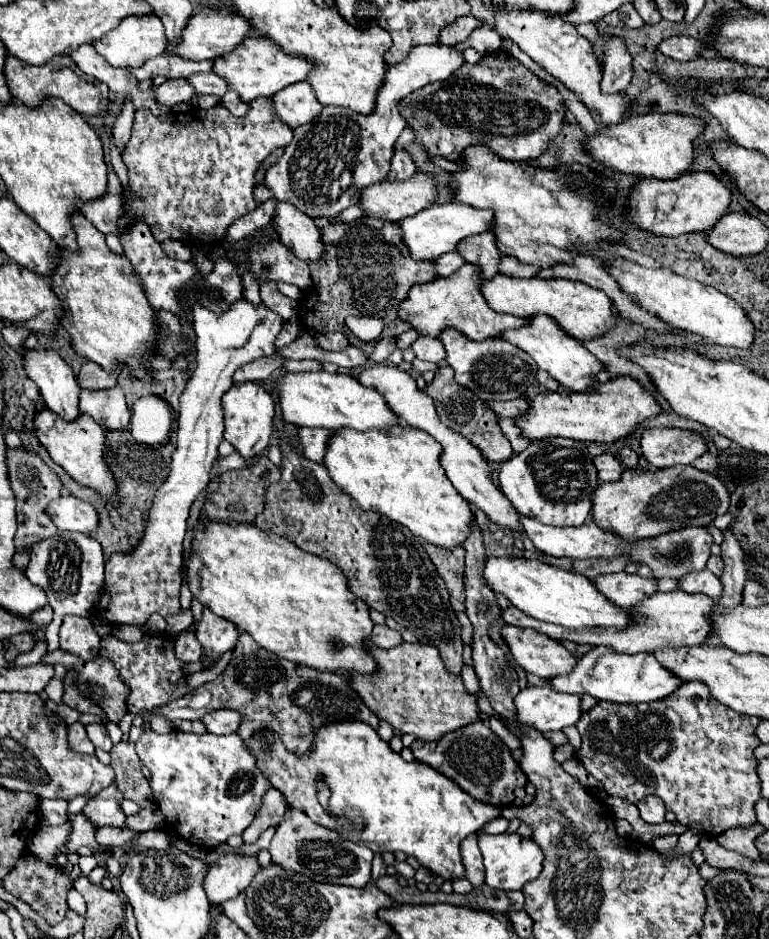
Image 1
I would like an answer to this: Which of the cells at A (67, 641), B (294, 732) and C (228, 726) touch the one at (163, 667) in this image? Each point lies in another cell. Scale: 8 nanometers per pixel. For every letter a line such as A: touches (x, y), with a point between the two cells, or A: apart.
A: touches (99, 646)
B: touches (167, 703)
C: apart

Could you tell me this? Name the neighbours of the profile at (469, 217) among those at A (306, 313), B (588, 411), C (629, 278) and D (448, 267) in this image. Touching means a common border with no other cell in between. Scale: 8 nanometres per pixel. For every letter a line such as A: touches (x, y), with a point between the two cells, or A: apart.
A: touches (409, 249)
B: apart
C: apart
D: touches (444, 254)

